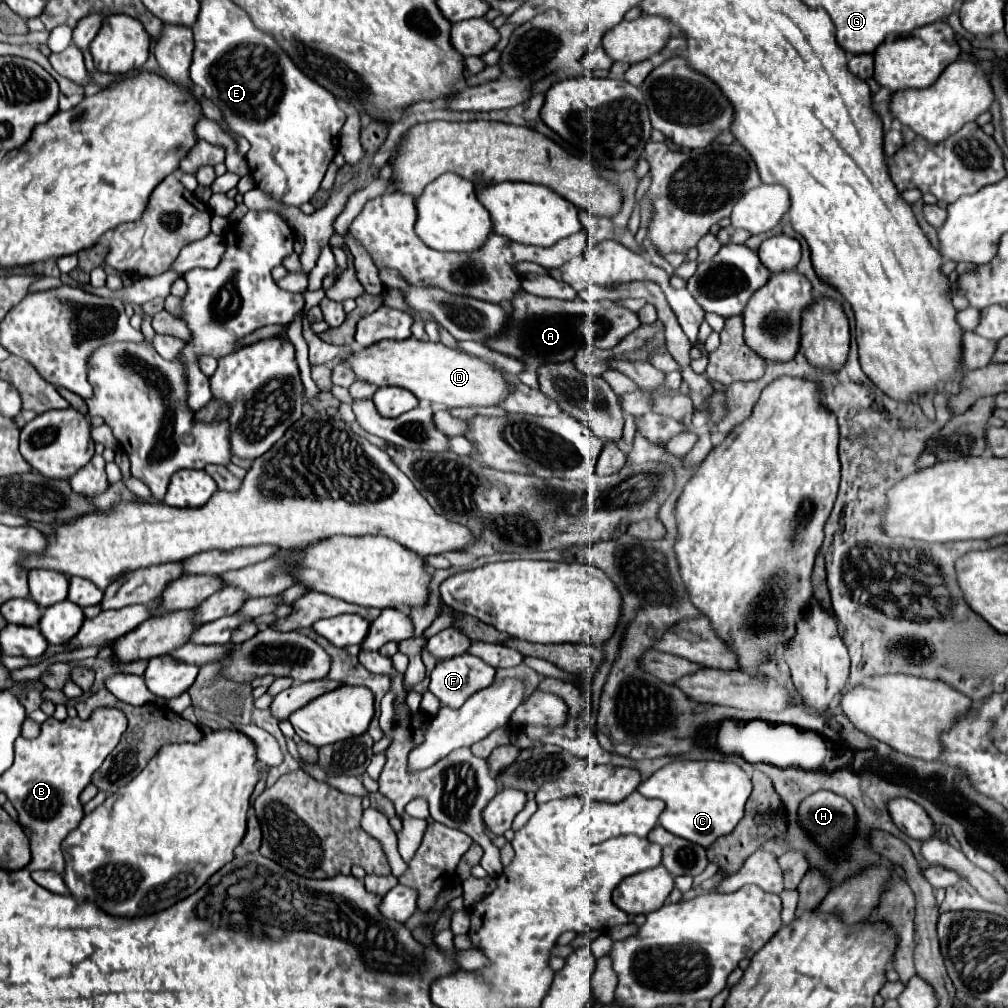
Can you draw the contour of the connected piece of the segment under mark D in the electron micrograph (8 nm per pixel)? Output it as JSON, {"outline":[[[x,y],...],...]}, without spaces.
{"outline":[[[382,339],[372,347],[354,351],[346,357],[360,381],[372,383],[376,387],[396,385],[414,393],[420,401],[430,401],[452,407],[472,407],[472,405],[498,405],[506,395],[506,379],[502,373],[494,371],[488,363],[478,357],[470,357],[462,351],[450,349],[442,343],[408,339]]]}

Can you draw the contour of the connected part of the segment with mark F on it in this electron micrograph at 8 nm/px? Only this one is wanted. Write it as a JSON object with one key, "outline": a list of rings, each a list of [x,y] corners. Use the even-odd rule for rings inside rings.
{"outline":[[[464,653],[464,655],[452,657],[452,659],[440,661],[440,663],[436,665],[436,669],[434,669],[432,675],[430,675],[430,691],[440,699],[440,705],[442,705],[442,707],[456,709],[456,707],[460,707],[468,697],[472,697],[476,691],[486,689],[488,685],[492,685],[494,675],[496,675],[496,669],[494,669],[494,667],[490,667],[488,663],[484,663],[480,657],[474,657],[474,655],[470,655],[470,653]]]}

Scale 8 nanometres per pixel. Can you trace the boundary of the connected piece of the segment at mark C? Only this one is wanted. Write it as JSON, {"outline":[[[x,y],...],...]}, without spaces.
{"outline":[[[674,761],[638,785],[638,793],[642,793],[644,797],[662,799],[666,803],[666,809],[658,817],[660,825],[666,831],[680,835],[682,839],[688,839],[692,843],[700,843],[704,849],[708,849],[718,837],[728,835],[736,827],[736,823],[744,815],[744,805],[750,797],[750,791],[750,777],[736,763],[728,761]]]}

